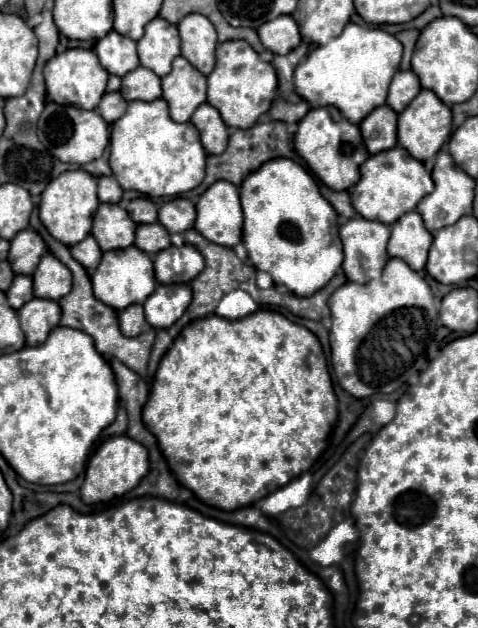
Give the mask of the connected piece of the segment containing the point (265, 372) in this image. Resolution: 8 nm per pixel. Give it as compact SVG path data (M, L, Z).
M257 310L257 312L253 312L253 316L245 316L245 320L225 320L217 314L211 314L211 316L205 316L193 324L185 326L181 330L181 334L175 338L169 352L163 356L163 360L157 368L157 374L155 374L151 396L143 408L143 422L155 434L159 448L161 448L163 456L167 458L169 468L175 474L175 478L185 488L195 492L207 506L215 506L215 508L227 510L227 512L237 510L239 506L241 508L251 506L257 500L265 498L269 492L275 492L277 488L285 486L289 480L307 472L313 466L313 462L319 458L319 454L325 450L325 442L333 428L335 418L337 418L337 396L333 384L331 384L327 362L325 362L325 356L323 356L317 336L313 332L309 332L307 328L293 324L283 314L273 312L273 310Z

